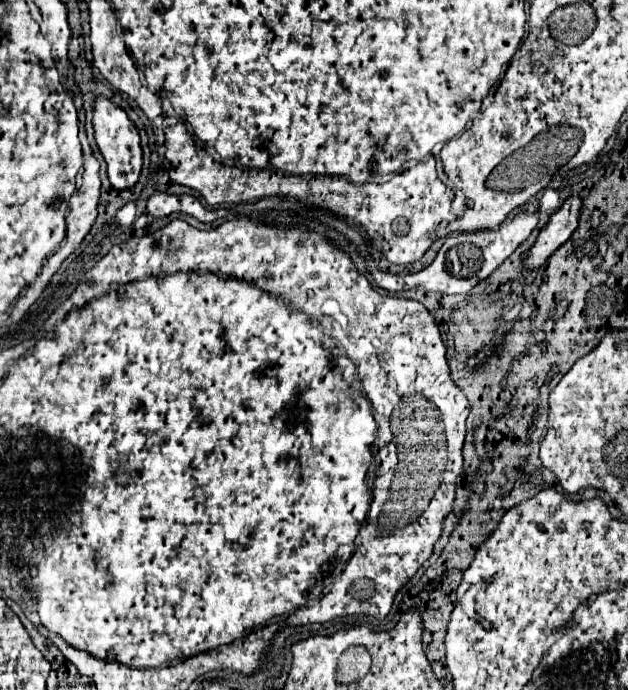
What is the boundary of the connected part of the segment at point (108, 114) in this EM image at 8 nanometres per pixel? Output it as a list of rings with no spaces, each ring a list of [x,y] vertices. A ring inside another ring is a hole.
[[[97,96],[93,100],[93,128],[95,128],[95,140],[99,146],[99,152],[103,154],[107,162],[107,174],[113,188],[125,190],[135,186],[141,172],[141,164],[143,164],[143,152],[139,146],[139,132],[135,124],[129,120],[127,112],[119,108],[117,104],[113,104],[109,98]]]

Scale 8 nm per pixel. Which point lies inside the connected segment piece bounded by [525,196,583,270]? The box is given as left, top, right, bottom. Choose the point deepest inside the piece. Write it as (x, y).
(562, 223)

